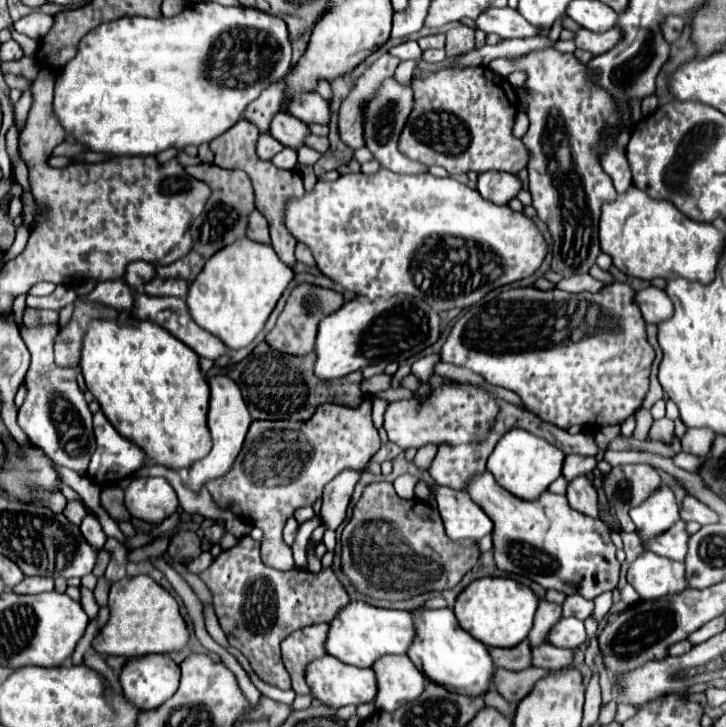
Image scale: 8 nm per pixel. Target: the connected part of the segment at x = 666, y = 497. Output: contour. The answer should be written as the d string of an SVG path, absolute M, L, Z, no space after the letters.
M661 485L661 489L653 493L647 503L631 509L629 515L637 527L639 539L645 543L665 533L679 521L679 507L671 489L667 485Z

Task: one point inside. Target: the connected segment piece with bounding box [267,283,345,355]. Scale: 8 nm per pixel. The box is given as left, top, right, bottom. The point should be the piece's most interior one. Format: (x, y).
(295, 331)

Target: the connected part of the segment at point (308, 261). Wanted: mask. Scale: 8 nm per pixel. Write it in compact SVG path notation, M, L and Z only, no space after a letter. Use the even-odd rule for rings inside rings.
M297 243L297 247L295 247L295 259L297 259L297 261L301 261L301 263L305 263L305 265L309 265L309 267L313 267L313 265L315 265L313 255L311 255L311 251L307 249L307 245L305 245L305 243Z

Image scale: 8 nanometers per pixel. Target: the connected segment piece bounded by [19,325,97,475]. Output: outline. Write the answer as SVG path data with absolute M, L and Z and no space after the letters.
M43 325L21 331L21 337L31 353L31 367L25 377L27 397L19 409L19 427L37 447L49 455L53 463L79 475L87 475L87 465L97 447L91 425L91 411L77 385L75 369L59 369L53 361L53 341L59 333L57 329L57 325Z

